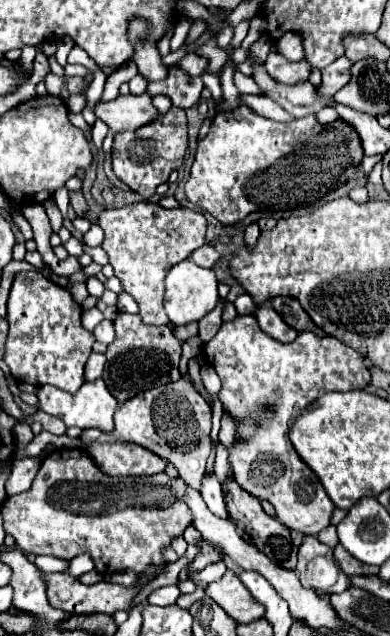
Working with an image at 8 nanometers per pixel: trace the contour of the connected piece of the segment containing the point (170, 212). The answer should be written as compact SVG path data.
M140 201L126 205L122 209L104 209L96 223L104 231L102 249L108 253L114 275L120 279L122 289L134 297L140 307L140 317L146 325L168 325L164 315L164 279L168 271L188 259L194 249L204 245L206 235L206 217L200 211L186 207L164 209L158 203Z

